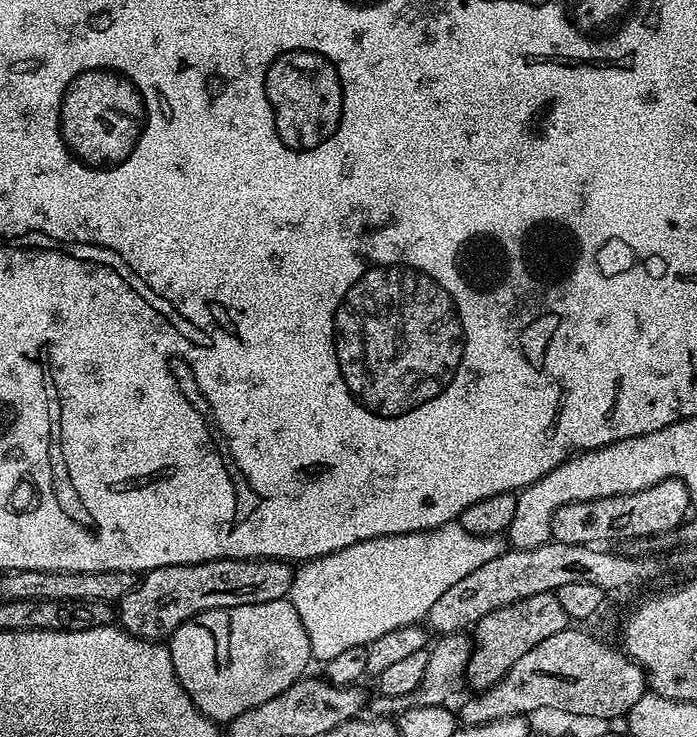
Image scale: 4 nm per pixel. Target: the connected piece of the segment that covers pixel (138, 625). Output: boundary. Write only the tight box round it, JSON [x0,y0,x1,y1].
[118,558,293,642]

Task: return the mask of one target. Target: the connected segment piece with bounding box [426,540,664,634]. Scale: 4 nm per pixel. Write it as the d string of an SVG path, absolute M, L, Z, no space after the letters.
M557 540L537 548L505 550L500 556L467 574L466 578L455 583L434 602L426 615L427 627L433 633L436 631L436 634L462 632L479 624L482 618L486 618L486 614L494 610L505 608L534 594L556 593L570 582L590 582L604 589L605 593L612 594L619 588L644 584L647 580L654 579L664 568L656 554L618 556L614 552L603 552L604 550L600 546L567 544Z

